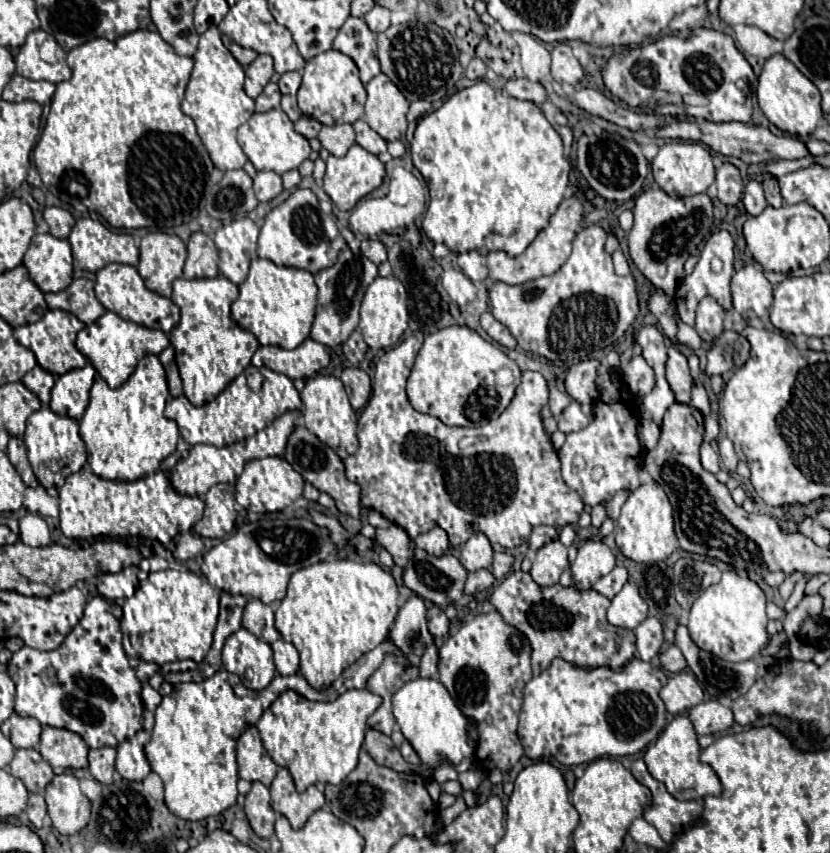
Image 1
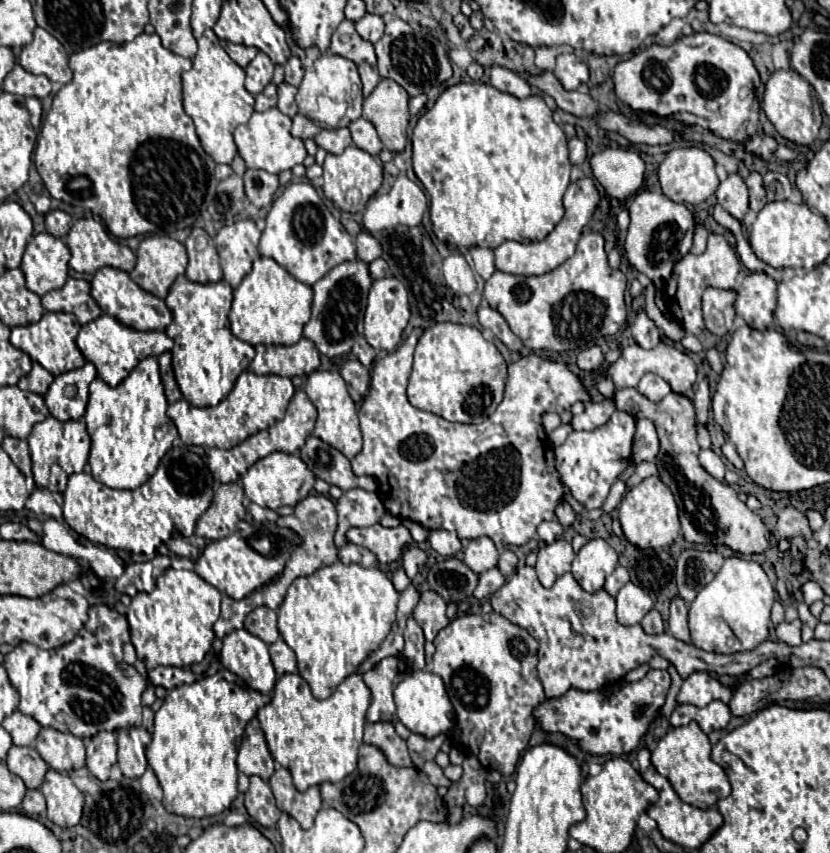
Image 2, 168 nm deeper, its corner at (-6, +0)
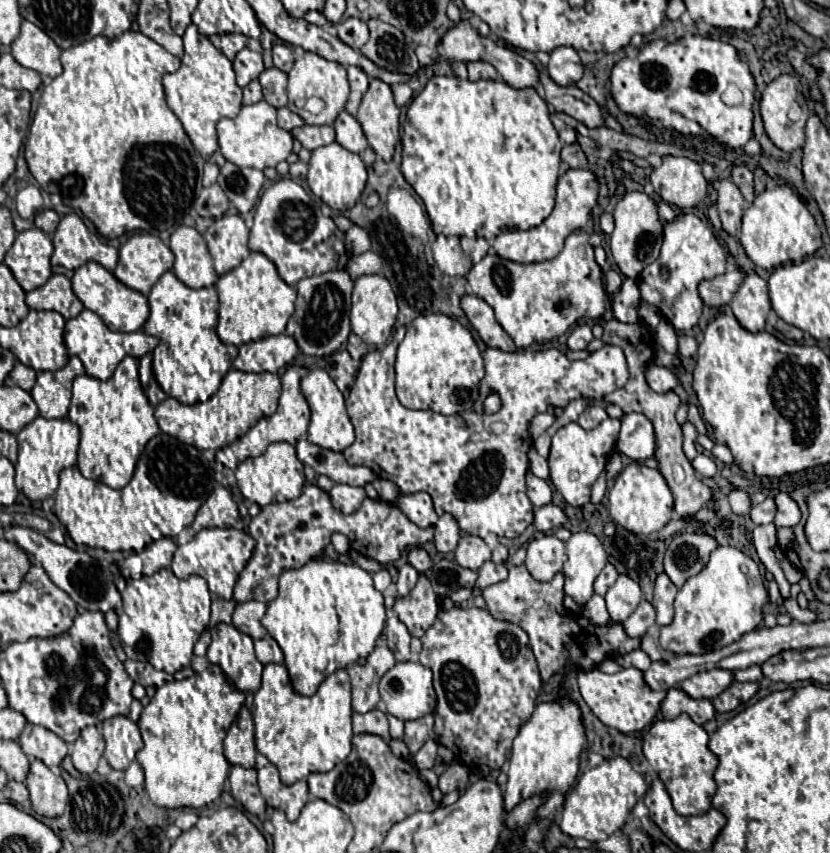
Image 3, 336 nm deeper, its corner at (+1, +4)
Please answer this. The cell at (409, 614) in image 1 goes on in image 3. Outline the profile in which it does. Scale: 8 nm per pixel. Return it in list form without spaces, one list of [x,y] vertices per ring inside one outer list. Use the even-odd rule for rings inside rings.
[[[389,615],[385,621],[385,635],[387,647],[393,651],[397,661],[409,661],[409,641],[411,635],[407,627],[397,619],[397,615]]]

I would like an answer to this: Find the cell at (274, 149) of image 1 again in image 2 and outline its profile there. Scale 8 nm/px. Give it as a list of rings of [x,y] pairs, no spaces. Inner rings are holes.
[[[276,107],[262,111],[262,113],[254,113],[248,123],[236,127],[234,141],[236,141],[240,157],[246,161],[246,167],[264,169],[268,173],[282,173],[302,163],[308,153],[306,153],[304,141],[292,137],[290,127],[292,127],[292,119],[288,115],[282,115]]]

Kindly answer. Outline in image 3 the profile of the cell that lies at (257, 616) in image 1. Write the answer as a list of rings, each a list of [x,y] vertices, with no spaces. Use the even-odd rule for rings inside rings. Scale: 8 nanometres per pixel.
[[[261,601],[239,603],[233,613],[233,625],[239,631],[243,631],[245,635],[249,635],[251,639],[263,639],[267,635],[265,627],[261,625],[265,609],[267,609],[267,605]]]

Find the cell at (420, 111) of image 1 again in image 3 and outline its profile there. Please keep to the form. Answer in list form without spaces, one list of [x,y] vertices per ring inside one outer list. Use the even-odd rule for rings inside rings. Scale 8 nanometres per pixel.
[[[399,83],[399,85],[393,85],[391,87],[393,91],[393,97],[395,97],[395,103],[401,107],[401,105],[407,105],[413,97],[413,89],[407,85],[407,83]]]

